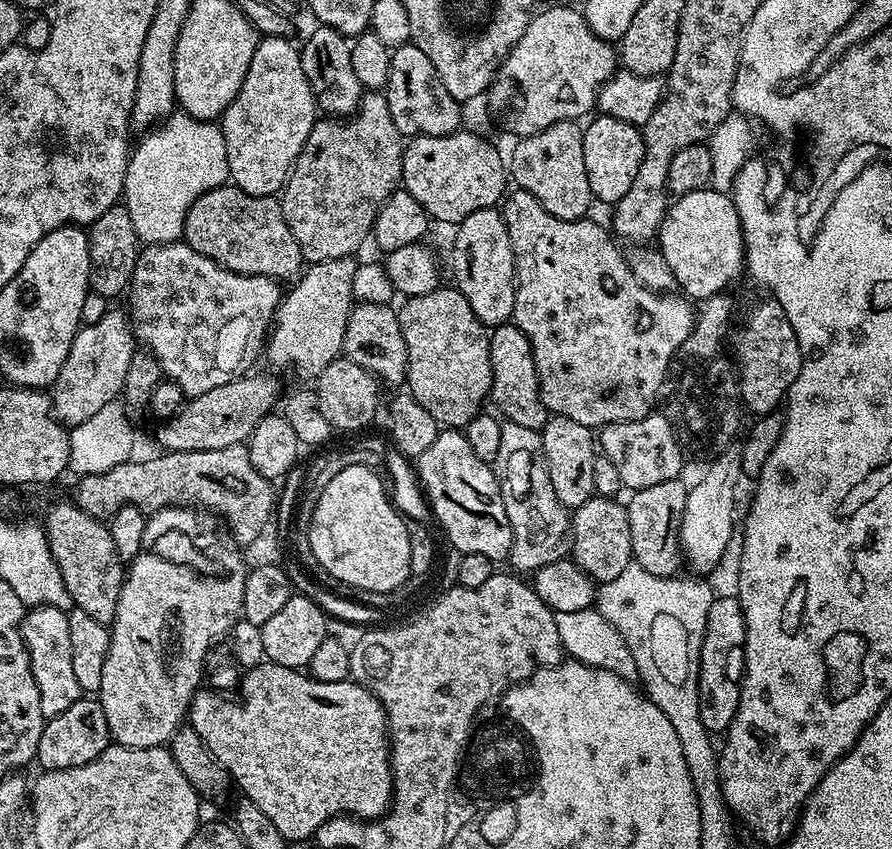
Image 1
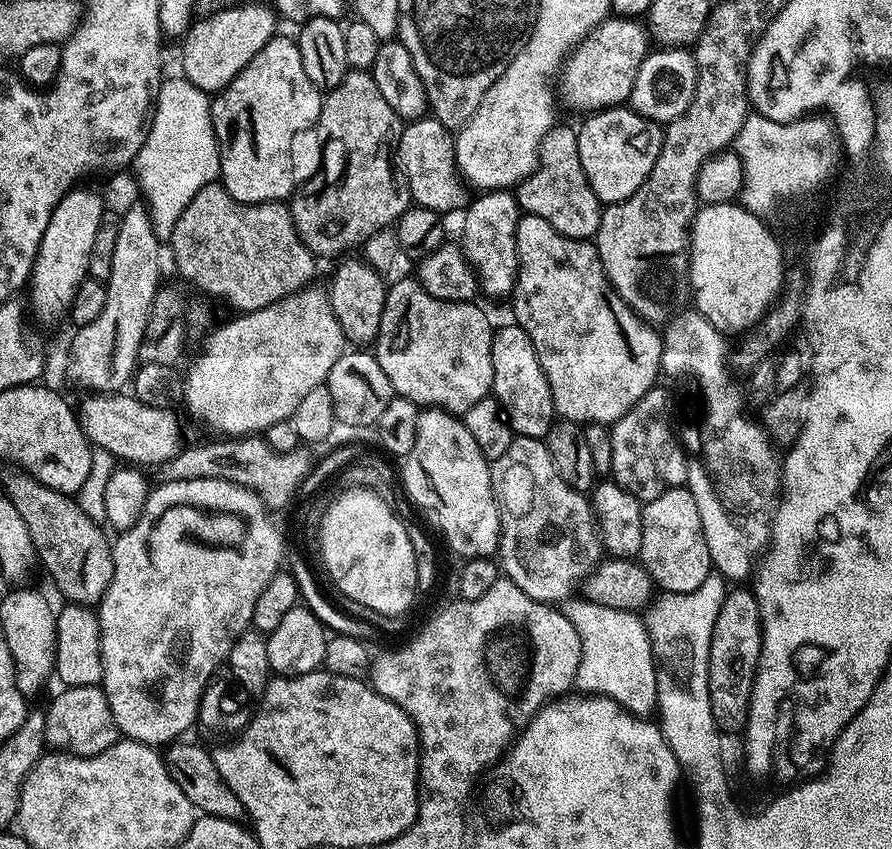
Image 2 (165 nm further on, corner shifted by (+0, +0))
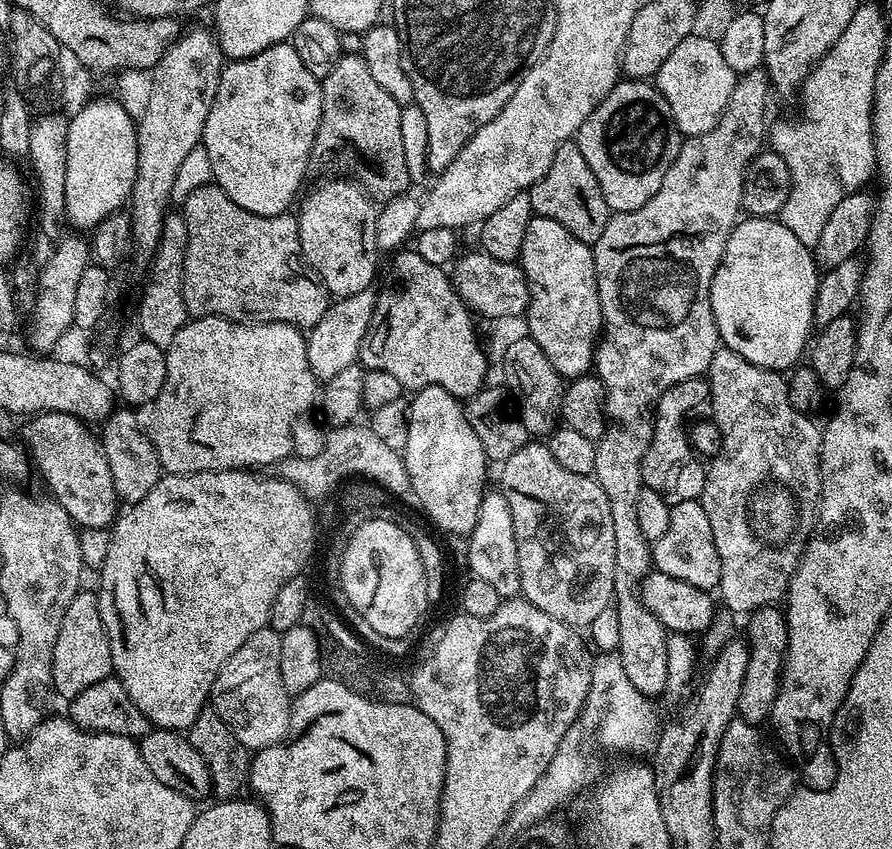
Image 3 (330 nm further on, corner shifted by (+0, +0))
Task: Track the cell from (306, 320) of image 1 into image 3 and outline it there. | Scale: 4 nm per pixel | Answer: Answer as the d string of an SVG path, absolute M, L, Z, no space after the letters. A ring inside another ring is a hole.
M201 316L199 318L189 319L188 323L182 326L182 330L178 330L178 334L174 334L174 342L170 342L170 346L166 349L164 357L166 358L166 382L162 386L162 390L158 394L158 398L154 398L154 402L147 409L148 424L146 420L146 431L150 442L154 442L154 450L158 450L158 458L160 459L161 469L165 473L175 474L178 476L190 476L194 472L231 472L233 470L256 470L259 464L268 464L275 466L279 460L285 460L287 456L293 455L292 439L290 438L290 426L294 422L294 418L303 416L313 411L314 405L318 400L318 379L313 374L310 362L307 361L307 342L306 336L301 329L295 328L292 324L262 324L259 322L241 322L238 320L223 320L220 316Z

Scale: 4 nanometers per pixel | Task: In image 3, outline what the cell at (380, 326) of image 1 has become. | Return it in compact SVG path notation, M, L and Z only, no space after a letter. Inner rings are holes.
M347 179L328 180L308 193L305 191L304 201L303 196L299 201L300 253L316 279L336 298L373 286L378 276L378 249L374 238L378 208L355 179Z

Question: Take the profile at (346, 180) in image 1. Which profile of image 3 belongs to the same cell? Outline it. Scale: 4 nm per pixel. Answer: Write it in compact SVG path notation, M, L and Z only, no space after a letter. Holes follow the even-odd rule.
M341 55L340 61L322 78L322 118L316 135L316 148L340 152L361 188L373 201L393 200L410 187L406 154L402 154L402 105L394 102L370 74L363 56Z

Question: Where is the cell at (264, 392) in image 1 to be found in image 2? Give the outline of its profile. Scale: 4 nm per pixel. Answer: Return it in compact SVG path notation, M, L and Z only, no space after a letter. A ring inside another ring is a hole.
M123 391L84 395L80 408L78 404L80 429L86 434L89 444L106 450L117 461L132 466L163 466L180 453L180 426L172 408L146 406L146 402L138 402L136 396Z

